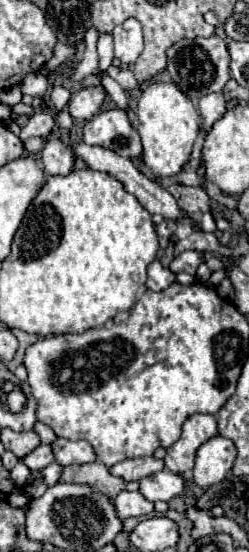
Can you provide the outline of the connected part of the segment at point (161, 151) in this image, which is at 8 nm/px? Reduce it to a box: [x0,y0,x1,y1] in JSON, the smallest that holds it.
[136,82,200,178]

